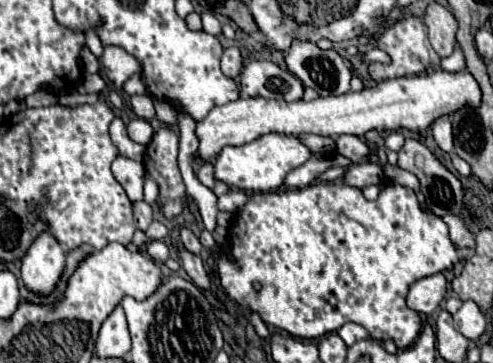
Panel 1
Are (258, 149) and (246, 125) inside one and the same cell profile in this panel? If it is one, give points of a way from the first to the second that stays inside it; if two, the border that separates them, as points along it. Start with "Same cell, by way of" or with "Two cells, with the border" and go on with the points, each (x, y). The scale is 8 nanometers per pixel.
Two cells, with the border (213, 162), (225, 146), (242, 146), (261, 136), (265, 136), (265, 134), (277, 133), (297, 137)

